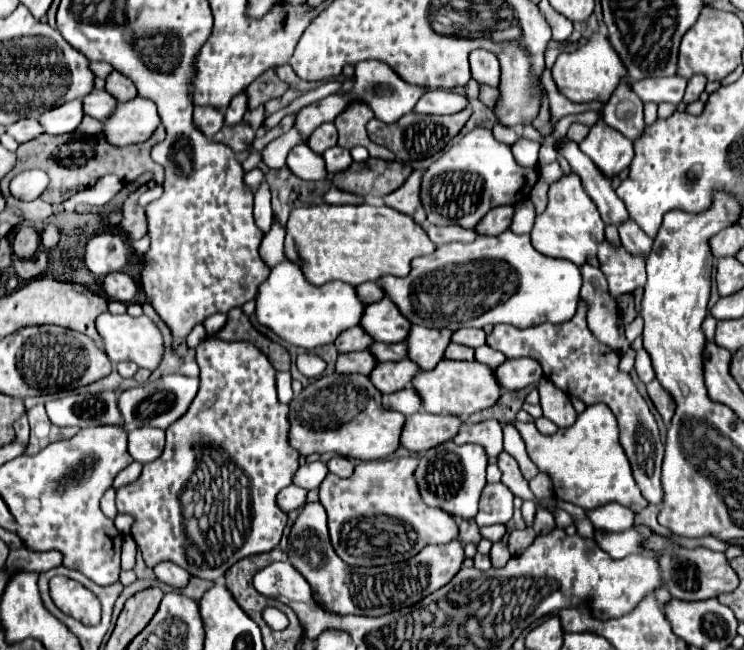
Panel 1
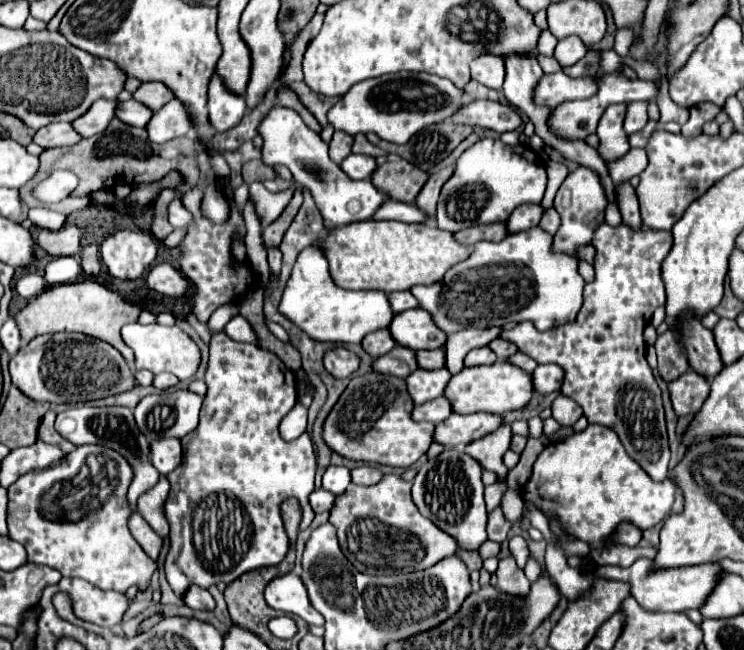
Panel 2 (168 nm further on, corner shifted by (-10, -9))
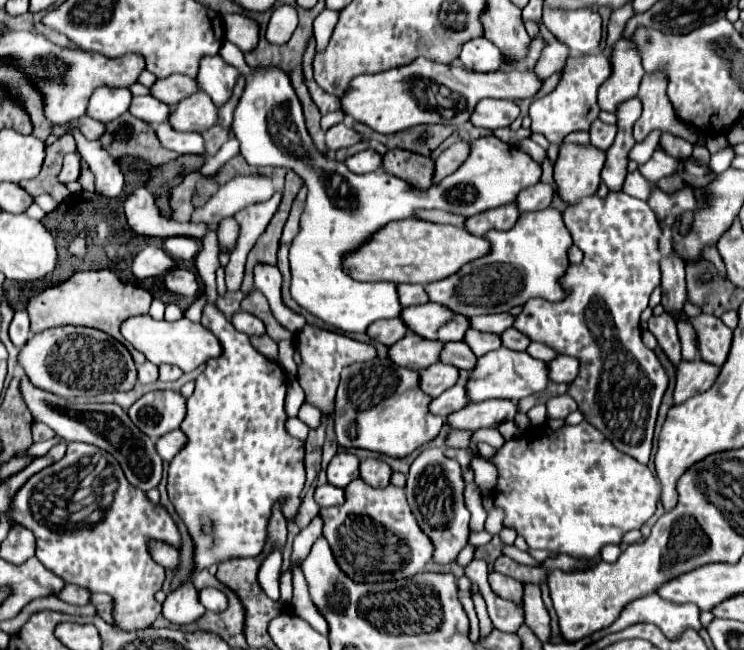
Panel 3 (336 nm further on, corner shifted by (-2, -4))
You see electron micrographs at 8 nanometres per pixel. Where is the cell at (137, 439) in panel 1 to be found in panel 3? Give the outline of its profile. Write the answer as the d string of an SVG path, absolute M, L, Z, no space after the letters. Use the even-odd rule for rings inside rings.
M178 428L178 430L172 430L168 434L164 434L158 442L156 442L156 450L158 454L164 458L164 460L172 460L186 444L186 434Z

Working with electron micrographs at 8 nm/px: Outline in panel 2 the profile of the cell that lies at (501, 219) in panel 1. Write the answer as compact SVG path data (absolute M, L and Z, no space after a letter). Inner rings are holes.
M526 203L526 205L516 207L516 211L512 211L512 215L506 221L508 233L520 233L520 231L536 227L542 213L544 213L544 209L540 205L534 205L534 203Z

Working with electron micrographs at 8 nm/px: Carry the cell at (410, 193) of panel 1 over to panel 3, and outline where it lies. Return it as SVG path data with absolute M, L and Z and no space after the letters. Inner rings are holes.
M456 142L448 150L444 150L436 158L436 178L434 178L434 182L440 182L442 178L456 172L464 164L468 154L470 154L470 142Z

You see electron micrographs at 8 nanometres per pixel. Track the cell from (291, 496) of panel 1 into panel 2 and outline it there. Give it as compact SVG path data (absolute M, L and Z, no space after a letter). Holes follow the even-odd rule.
M316 489L310 493L310 507L314 509L314 513L322 513L322 511L328 511L334 503L334 495L324 491L324 489Z

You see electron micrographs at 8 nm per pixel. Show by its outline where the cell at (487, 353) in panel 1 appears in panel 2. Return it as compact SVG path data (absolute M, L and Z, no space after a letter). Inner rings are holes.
M516 353L516 355L512 355L512 357L508 357L506 359L508 363L512 363L512 365L516 365L516 367L520 367L522 371L526 371L526 373L532 373L534 369L536 369L536 361L534 359L530 359L528 355L524 355L524 353Z

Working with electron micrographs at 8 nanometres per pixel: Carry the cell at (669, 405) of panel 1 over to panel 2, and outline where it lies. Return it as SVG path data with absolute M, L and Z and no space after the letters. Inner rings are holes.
M686 371L676 381L668 383L668 391L670 391L670 401L672 401L672 407L674 407L674 413L678 417L698 413L702 403L706 401L706 397L710 393L710 385L708 383L710 381L700 379L700 375L692 375L690 371Z

